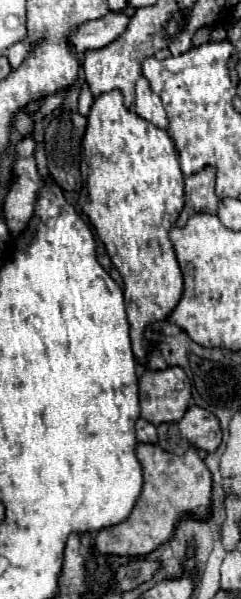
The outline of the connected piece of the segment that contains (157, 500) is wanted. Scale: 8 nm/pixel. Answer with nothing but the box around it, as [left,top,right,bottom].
[96,443,212,557]

